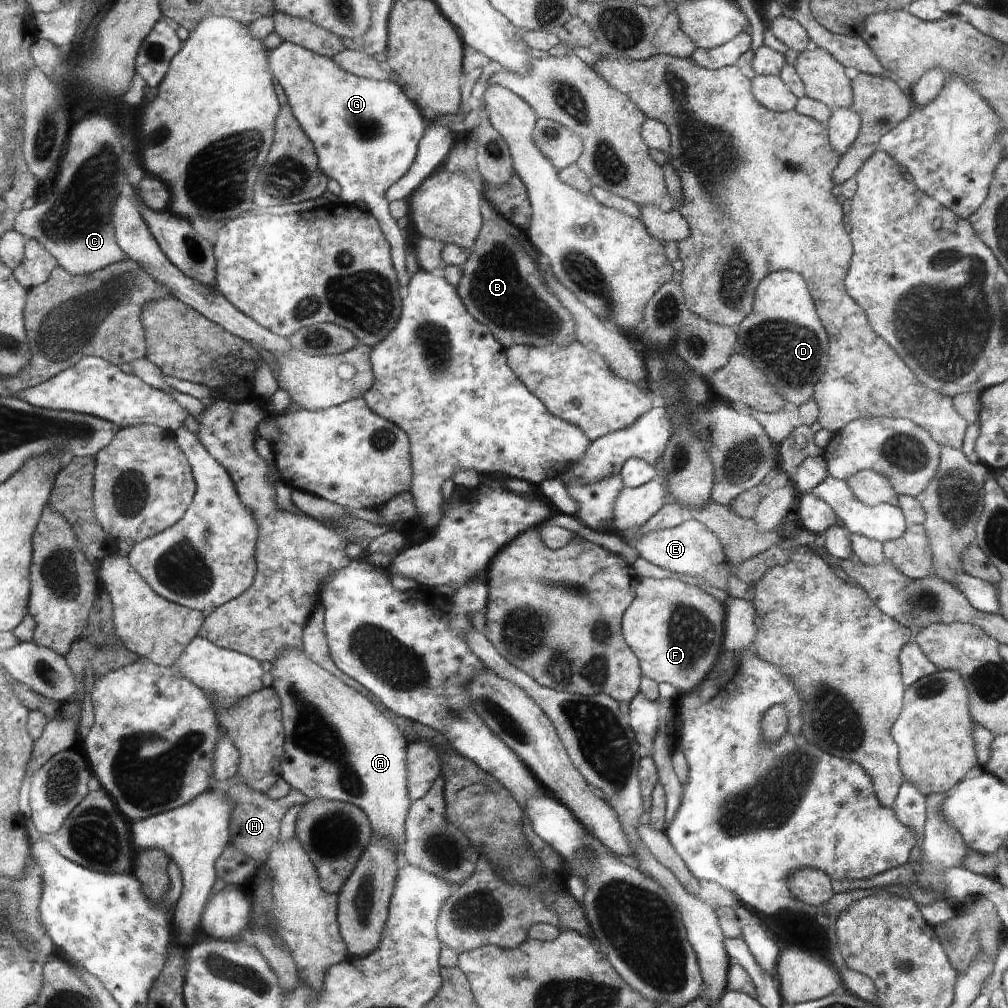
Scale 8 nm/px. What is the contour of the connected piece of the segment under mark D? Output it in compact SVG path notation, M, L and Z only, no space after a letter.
M788 270L768 274L766 280L762 280L758 284L758 292L756 292L753 300L752 312L735 329L737 342L740 343L736 352L753 359L753 362L768 375L769 381L782 393L786 402L800 406L800 404L810 400L812 392L816 392L816 390L812 390L812 388L816 388L814 384L820 382L820 378L826 370L828 336L826 336L826 330L822 328L818 316L816 316L812 298L806 290L806 282L802 280L800 274L788 272Z

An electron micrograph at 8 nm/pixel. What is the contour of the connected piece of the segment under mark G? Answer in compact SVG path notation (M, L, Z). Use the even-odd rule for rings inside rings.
M282 41L269 52L270 70L274 70L274 78L283 88L289 105L294 110L294 116L302 126L306 126L305 133L317 149L321 169L330 178L340 184L341 202L355 204L358 200L365 202L366 208L381 222L385 237L392 247L393 265L401 279L402 294L406 294L410 276L406 271L406 249L408 233L400 228L398 222L390 214L391 204L384 193L395 182L398 182L414 162L419 140L422 138L430 119L409 93L394 81L379 81L359 77L344 70L333 58L316 54L306 47L290 41Z

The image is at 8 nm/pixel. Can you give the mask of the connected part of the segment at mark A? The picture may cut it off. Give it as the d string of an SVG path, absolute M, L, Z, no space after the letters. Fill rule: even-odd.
M286 652L274 664L274 688L282 694L281 707L286 710L286 762L281 777L291 788L302 791L310 799L340 801L361 807L372 823L376 835L390 837L402 849L406 842L405 822L412 799L408 787L408 744L402 728L386 717L364 694L358 693L309 656Z

